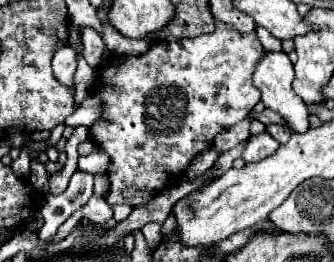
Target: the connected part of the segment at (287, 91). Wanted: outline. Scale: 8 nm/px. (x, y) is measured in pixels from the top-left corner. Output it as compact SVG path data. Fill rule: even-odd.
M264 51L252 77L256 89L262 93L262 103L280 113L292 131L302 133L308 129L308 109L306 103L294 93L292 79L292 63L282 51Z

